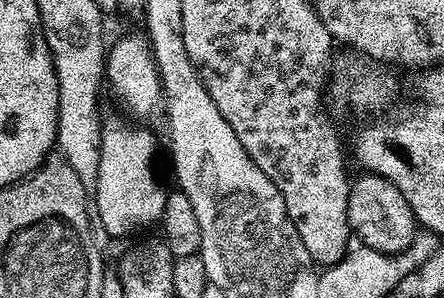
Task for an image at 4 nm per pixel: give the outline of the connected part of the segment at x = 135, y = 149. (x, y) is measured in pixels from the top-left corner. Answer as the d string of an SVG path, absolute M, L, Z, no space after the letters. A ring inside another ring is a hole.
M124 118L103 119L102 156L98 160L98 188L94 191L94 214L99 229L101 226L112 238L124 238L135 230L155 227L168 199L152 163L156 158L155 136L144 127L147 125Z

